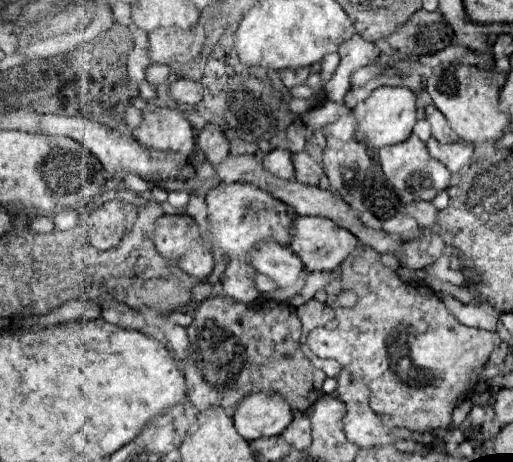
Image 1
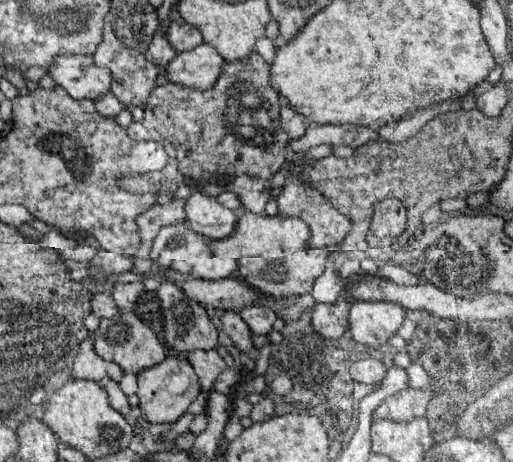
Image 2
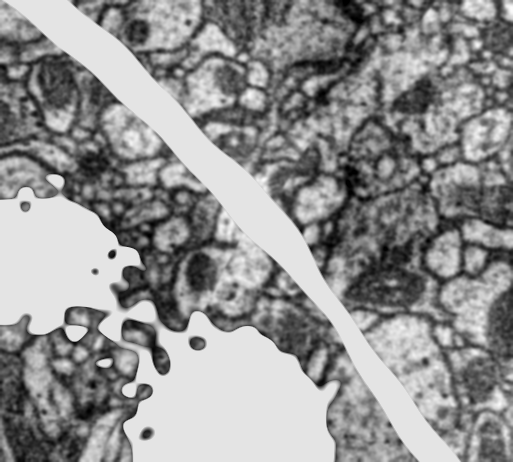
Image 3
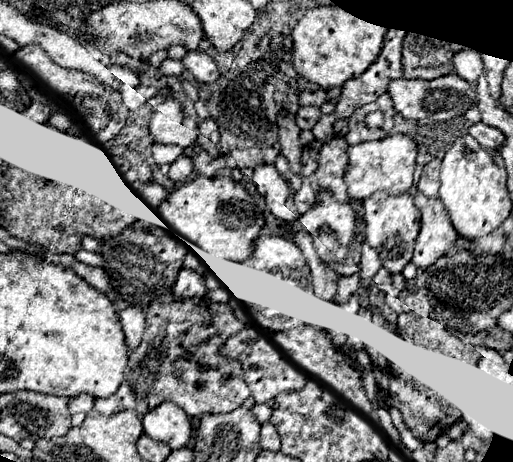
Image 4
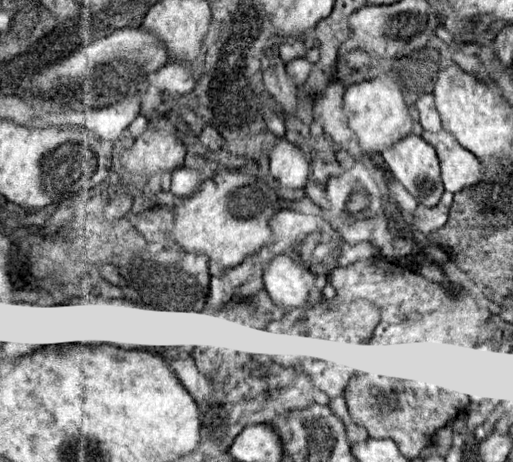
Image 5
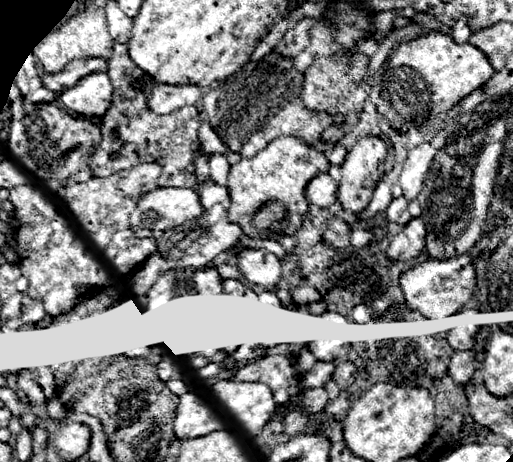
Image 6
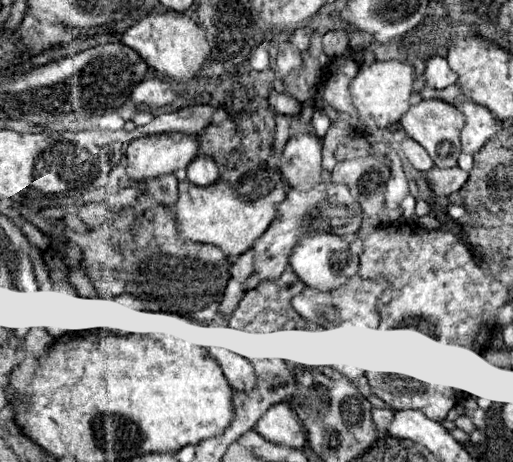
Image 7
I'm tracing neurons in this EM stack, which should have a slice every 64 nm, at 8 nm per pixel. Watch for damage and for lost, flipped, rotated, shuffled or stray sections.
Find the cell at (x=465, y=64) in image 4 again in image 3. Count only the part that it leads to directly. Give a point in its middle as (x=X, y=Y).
(x=19, y=71)

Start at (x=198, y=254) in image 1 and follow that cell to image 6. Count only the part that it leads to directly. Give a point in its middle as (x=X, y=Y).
(x=249, y=110)

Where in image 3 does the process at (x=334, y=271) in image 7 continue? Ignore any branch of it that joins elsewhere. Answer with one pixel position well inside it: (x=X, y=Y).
(x=322, y=199)

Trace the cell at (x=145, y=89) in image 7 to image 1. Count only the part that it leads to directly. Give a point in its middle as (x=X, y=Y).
(x=189, y=92)

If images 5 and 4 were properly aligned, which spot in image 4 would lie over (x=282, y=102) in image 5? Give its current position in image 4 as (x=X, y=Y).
(x=283, y=136)

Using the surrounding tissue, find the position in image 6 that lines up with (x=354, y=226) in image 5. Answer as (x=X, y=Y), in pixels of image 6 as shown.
(x=173, y=284)

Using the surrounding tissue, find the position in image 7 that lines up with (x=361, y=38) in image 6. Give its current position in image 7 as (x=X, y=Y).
(x=69, y=226)

